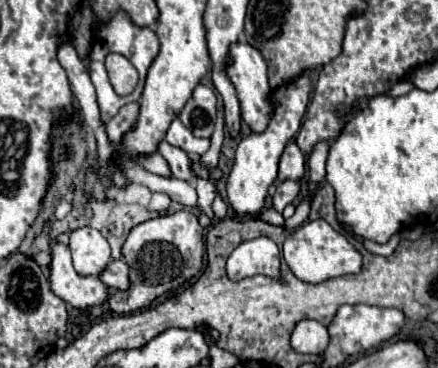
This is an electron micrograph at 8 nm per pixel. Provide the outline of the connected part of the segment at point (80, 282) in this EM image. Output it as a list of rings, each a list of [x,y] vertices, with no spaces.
[[[52,243],[50,263],[50,289],[54,295],[84,311],[88,307],[106,301],[108,293],[98,277],[84,277],[76,273],[70,257],[70,249],[64,243]]]

